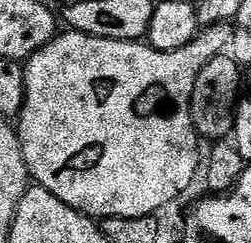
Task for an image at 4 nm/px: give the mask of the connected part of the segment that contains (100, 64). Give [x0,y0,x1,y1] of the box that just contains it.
[16,24,234,219]

